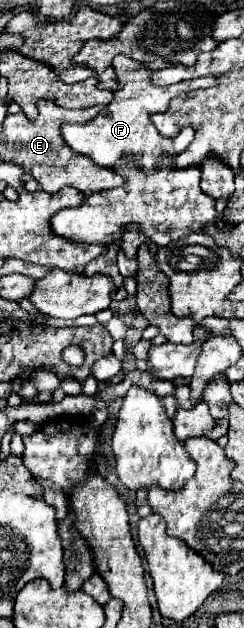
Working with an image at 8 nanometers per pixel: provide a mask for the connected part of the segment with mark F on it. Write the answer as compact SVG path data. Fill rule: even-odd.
M123 54L115 56L113 68L117 72L117 80L123 84L123 88L115 92L113 102L107 104L99 112L99 116L95 120L91 120L89 124L63 124L61 136L75 152L89 156L93 162L97 162L101 166L113 168L121 158L127 158L127 160L135 160L145 172L151 174L159 156L167 154L176 157L185 151L193 141L192 129L182 129L174 139L169 139L161 136L151 122L153 112L159 112L159 110L165 112L171 98L179 96L181 92L189 92L189 81L170 86L157 86L151 80L153 70L149 70L147 66L143 66L137 60L123 56Z

